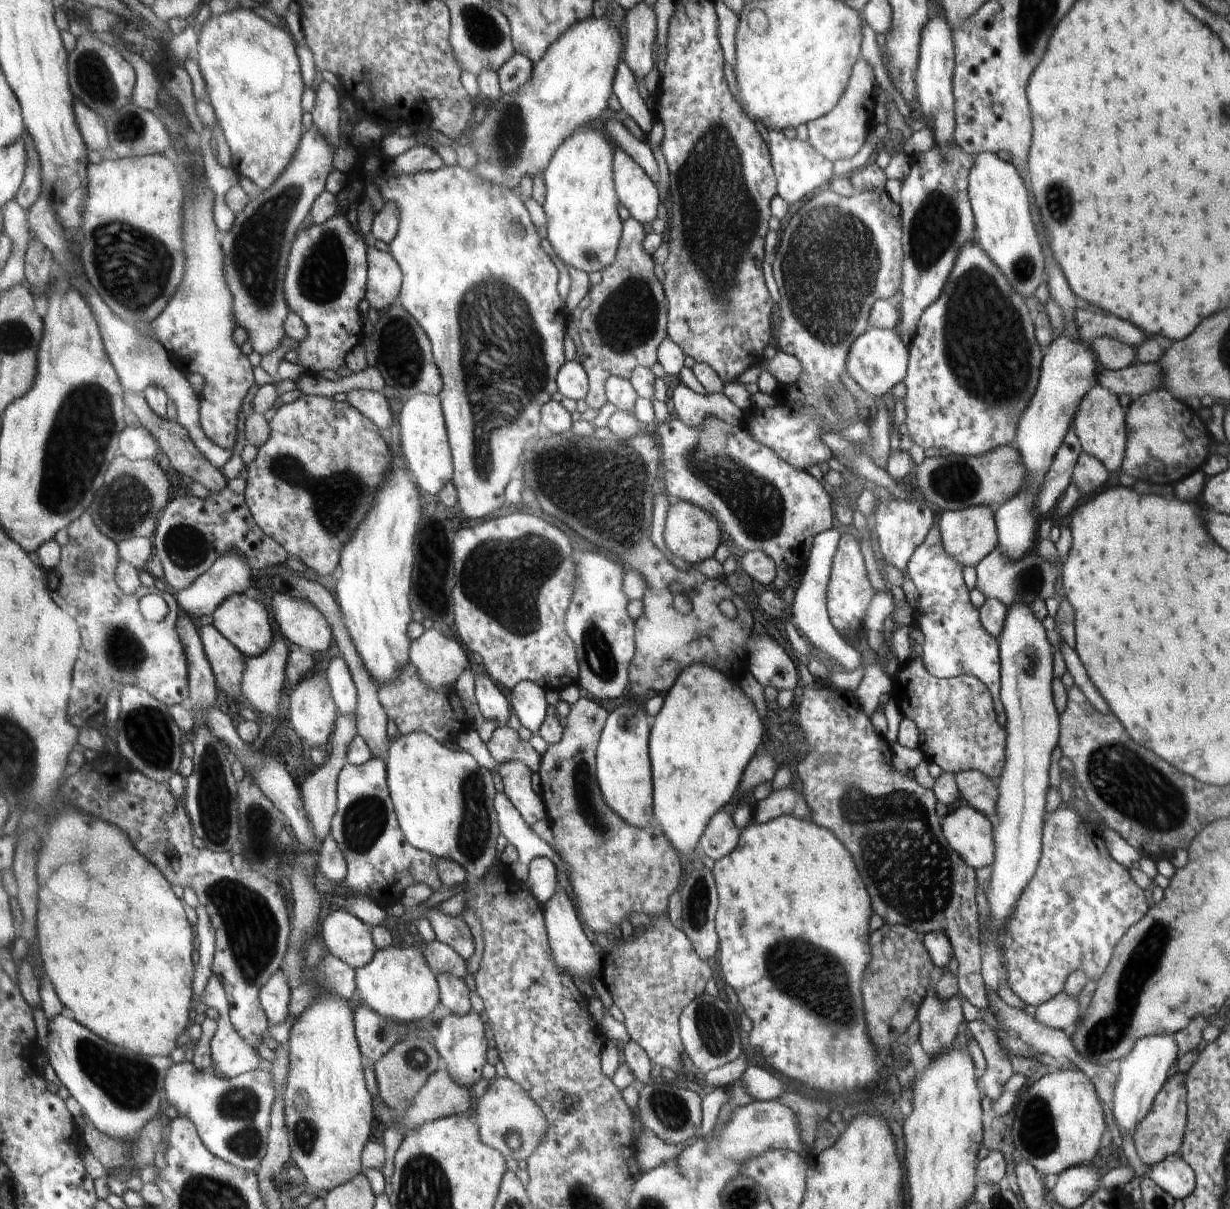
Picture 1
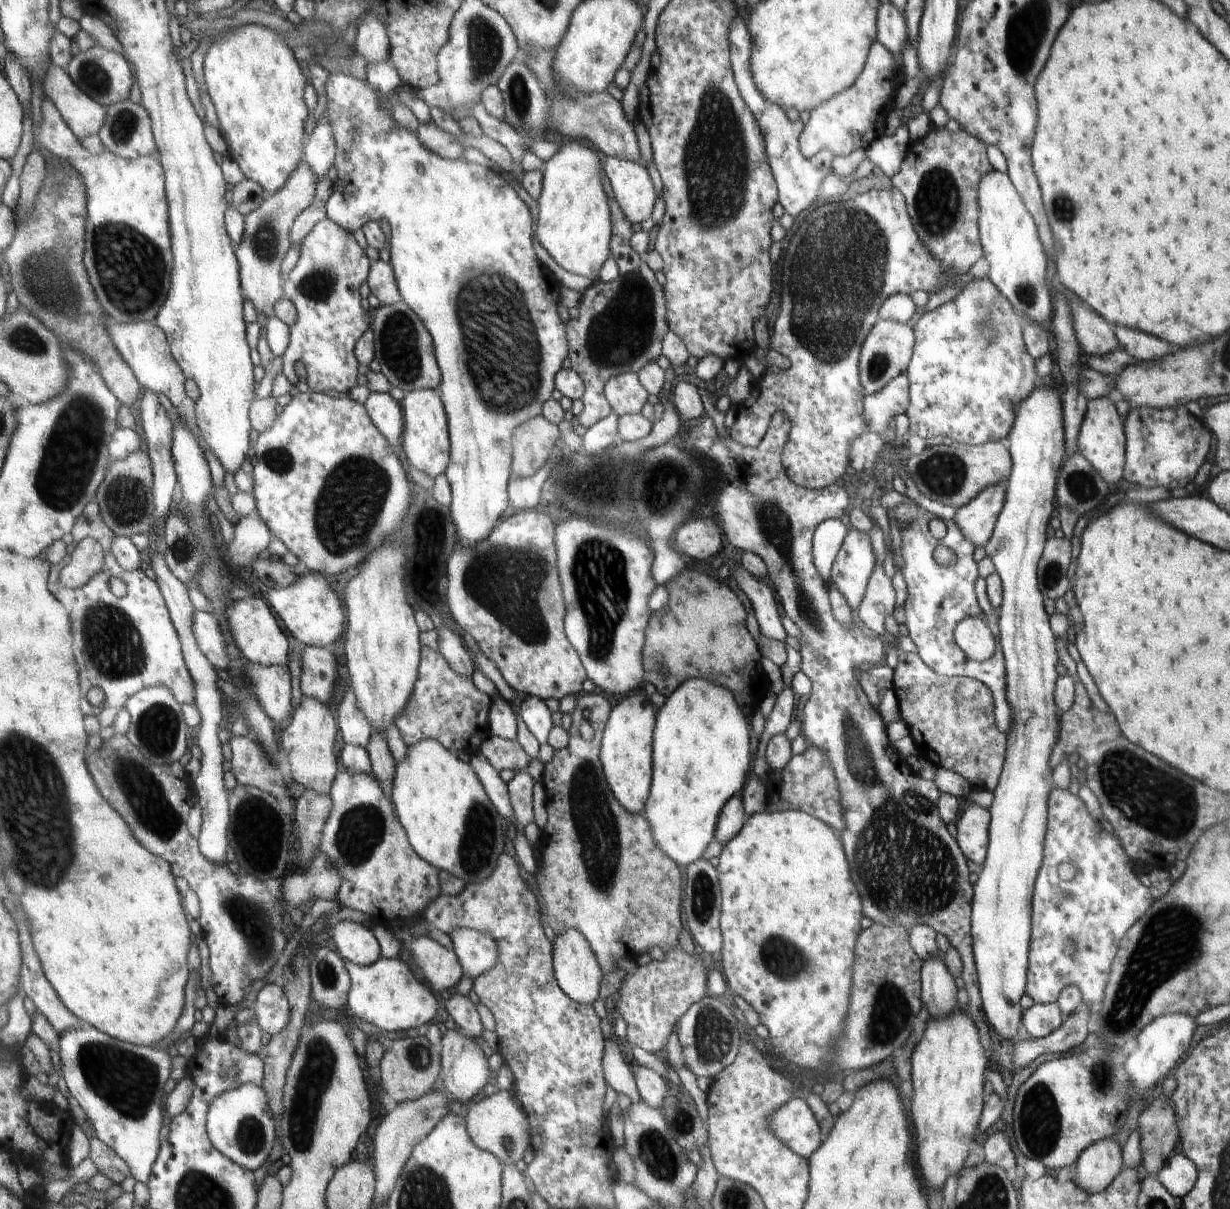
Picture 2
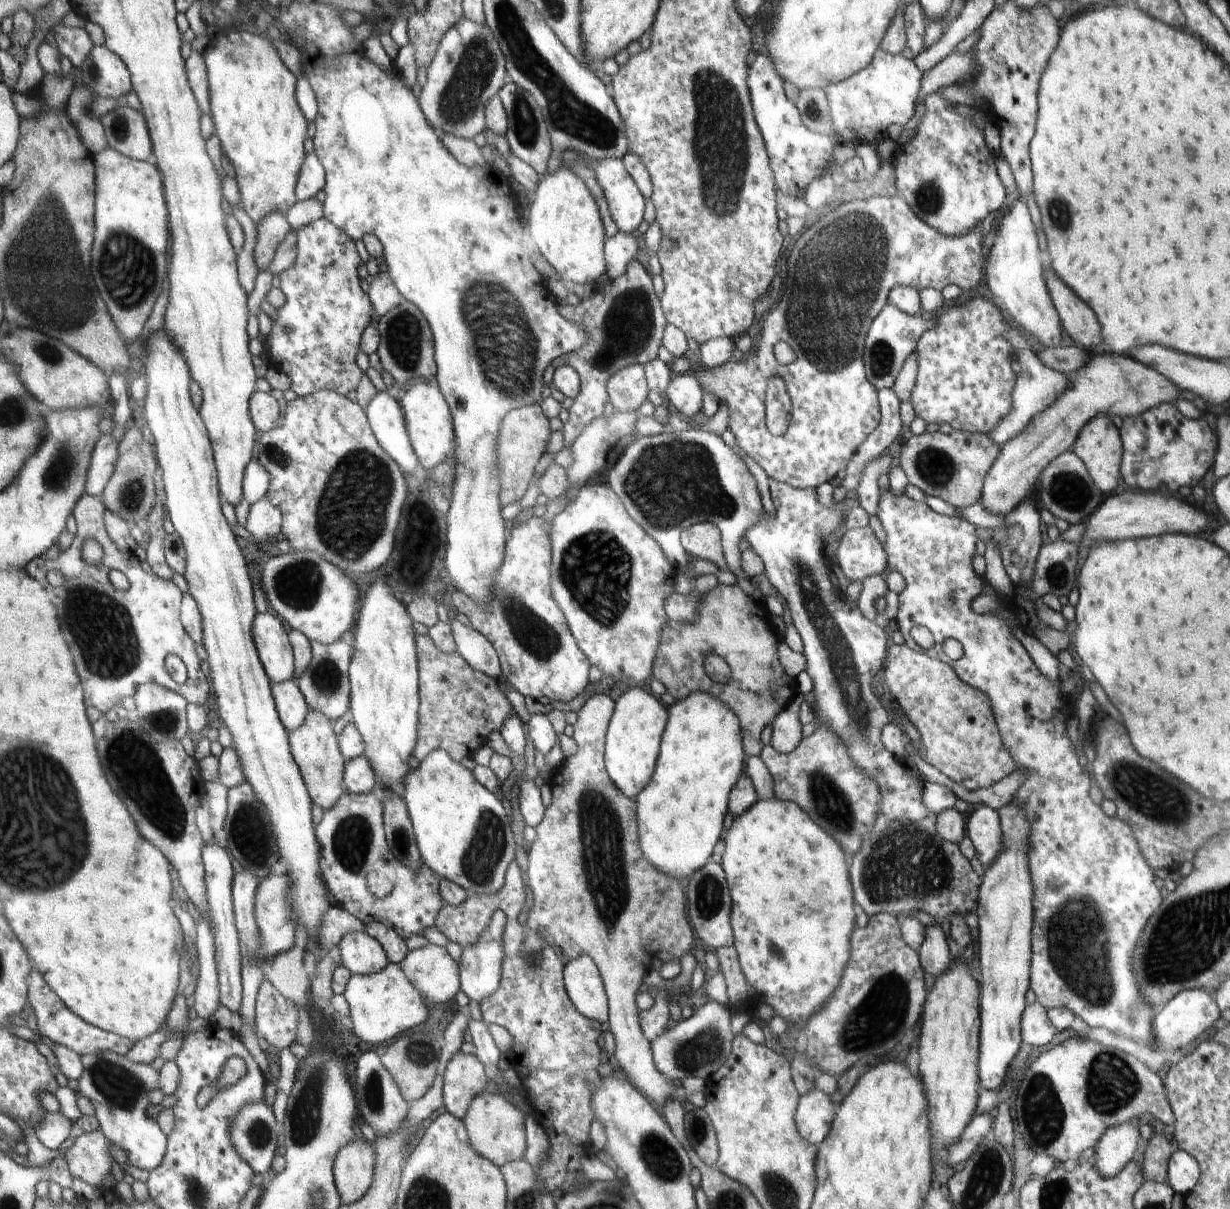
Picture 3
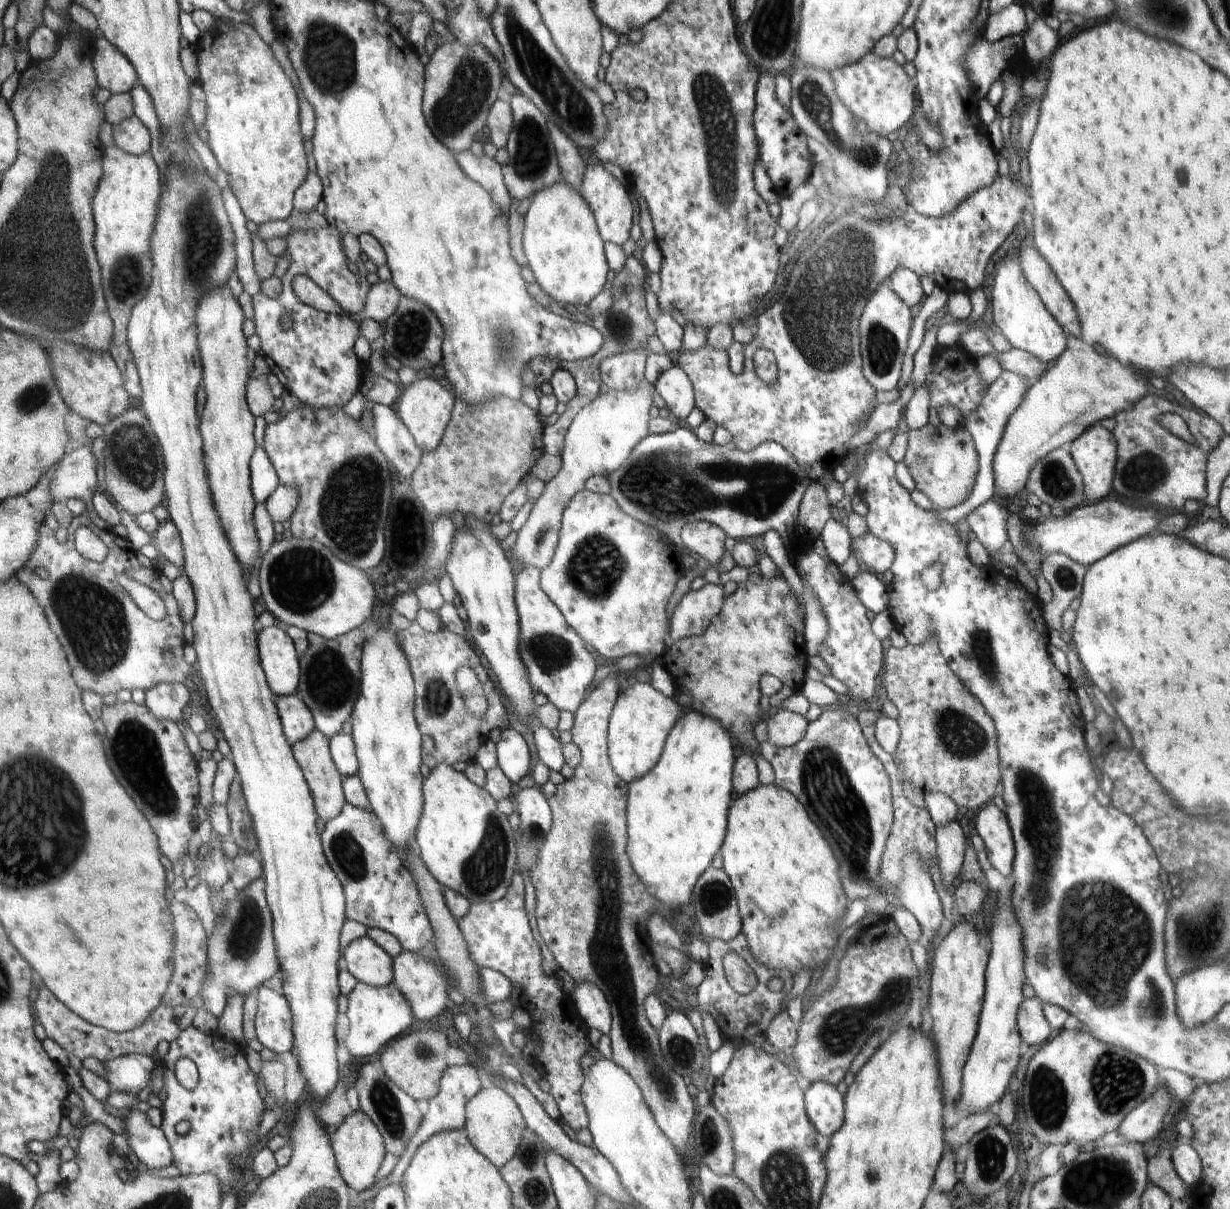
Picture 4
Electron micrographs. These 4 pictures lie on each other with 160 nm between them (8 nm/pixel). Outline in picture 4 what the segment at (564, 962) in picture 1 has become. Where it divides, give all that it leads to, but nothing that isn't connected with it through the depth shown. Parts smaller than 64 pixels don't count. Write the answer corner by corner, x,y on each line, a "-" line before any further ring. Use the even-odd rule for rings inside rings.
588,978
575,982
571,996
574,997
575,1012
580,1014
593,1033
609,1034
613,1020
612,1007
601,988

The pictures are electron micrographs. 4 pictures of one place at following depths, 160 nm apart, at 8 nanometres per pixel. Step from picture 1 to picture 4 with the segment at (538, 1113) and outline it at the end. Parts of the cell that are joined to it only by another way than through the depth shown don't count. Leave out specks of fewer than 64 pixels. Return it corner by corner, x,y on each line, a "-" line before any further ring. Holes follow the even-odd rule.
490,1083
468,1102
465,1109
466,1121
463,1126
477,1150
495,1167
501,1169
515,1154
524,1132
524,1115
514,1099
505,1090

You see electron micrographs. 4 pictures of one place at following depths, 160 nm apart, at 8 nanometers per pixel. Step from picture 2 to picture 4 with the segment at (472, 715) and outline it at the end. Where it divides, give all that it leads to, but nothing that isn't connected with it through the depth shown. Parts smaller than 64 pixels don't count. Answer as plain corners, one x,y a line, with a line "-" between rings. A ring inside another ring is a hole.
414,620
408,628
395,632
397,639
408,659
414,684
415,684
415,719
419,724
419,731
423,734
424,752
422,758
432,770
436,765
455,762
467,762
476,756
476,750
484,744
490,736
492,728
506,728
508,716
506,708
498,696
496,690
490,690
488,696
488,708
486,714
481,717
472,716
456,684
456,670
458,666
476,666
480,672
480,680
486,676
480,658
476,651
460,635
454,634
446,628
431,633
422,630
422,627

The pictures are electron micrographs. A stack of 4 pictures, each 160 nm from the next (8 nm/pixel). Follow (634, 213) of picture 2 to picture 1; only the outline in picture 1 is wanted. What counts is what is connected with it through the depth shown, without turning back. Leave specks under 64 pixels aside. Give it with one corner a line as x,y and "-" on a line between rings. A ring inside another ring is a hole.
622,150
614,154
614,184
631,218
644,224
652,223
660,215
658,207
662,202
656,183

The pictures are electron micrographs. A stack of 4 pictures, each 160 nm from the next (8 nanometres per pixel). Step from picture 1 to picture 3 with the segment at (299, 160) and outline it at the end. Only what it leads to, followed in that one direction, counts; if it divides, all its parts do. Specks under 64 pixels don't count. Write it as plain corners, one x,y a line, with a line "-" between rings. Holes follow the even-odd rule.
274,212
262,218
257,228
258,238
254,246
254,260
256,260
258,271
261,272
270,266
274,254
277,253
278,244
289,236
290,224
285,214

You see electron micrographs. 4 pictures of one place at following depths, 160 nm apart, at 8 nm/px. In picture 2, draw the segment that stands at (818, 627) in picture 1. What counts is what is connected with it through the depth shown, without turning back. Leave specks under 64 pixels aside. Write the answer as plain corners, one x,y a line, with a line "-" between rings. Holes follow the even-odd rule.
840,519
824,520
814,532
814,566
827,589
830,585
832,566
846,536
847,528
-
742,566
734,570
734,578
742,595
746,596
752,605
761,635
785,642
787,634
777,612
772,588
760,580
756,580

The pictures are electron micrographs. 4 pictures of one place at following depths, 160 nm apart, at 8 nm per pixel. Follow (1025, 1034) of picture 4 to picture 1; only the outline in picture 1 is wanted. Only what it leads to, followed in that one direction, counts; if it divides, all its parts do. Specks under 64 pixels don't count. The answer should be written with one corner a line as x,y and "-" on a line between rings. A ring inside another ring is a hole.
1063,991
1053,1000
1031,1009
1030,1014
1040,1026
1069,1032
1080,1014
1076,1000
1072,996
1068,998
1068,994

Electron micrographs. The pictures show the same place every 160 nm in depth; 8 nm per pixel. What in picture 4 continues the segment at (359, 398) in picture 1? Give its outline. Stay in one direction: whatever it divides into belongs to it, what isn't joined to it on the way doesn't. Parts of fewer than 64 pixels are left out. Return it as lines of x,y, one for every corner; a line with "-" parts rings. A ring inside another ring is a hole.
374,403
371,409
372,435
396,470
396,476
410,479
418,468
423,452
397,415
395,406

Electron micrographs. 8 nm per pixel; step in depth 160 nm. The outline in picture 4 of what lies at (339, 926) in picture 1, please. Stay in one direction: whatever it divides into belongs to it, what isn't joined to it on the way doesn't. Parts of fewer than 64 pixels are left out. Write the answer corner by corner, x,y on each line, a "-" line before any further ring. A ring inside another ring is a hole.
368,935
354,938
344,950
344,968
357,981
384,986
393,980
393,958

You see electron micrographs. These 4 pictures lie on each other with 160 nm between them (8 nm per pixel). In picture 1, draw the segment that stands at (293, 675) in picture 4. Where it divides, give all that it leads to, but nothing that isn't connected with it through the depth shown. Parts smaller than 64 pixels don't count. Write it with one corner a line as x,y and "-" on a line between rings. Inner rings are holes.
244,593
228,596
212,614
212,622
216,630
245,657
264,654
270,648
270,642
274,642
274,626
270,624
268,610
261,602
248,598

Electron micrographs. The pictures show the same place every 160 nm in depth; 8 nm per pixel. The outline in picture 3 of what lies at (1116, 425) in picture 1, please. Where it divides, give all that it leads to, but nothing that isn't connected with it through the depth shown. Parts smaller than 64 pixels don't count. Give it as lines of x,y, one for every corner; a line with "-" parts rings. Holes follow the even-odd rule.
1100,414
1081,431
1072,448
1102,492
1114,492
1121,477
1123,456
1119,430
1104,414

